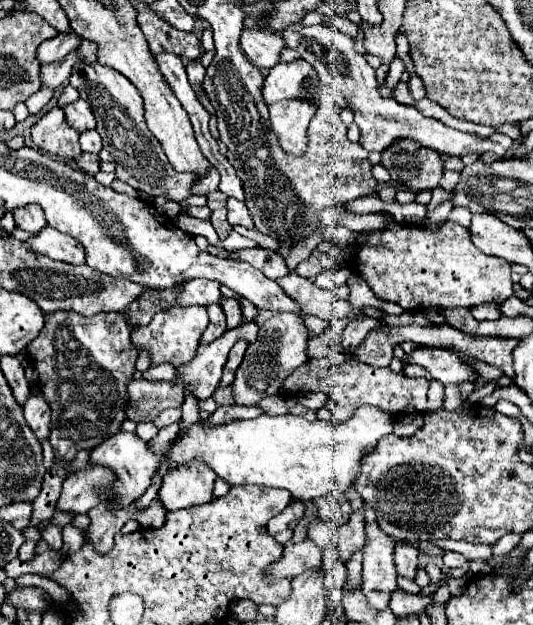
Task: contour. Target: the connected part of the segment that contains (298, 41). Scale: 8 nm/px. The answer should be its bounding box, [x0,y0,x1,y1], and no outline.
[281,22,503,158]

